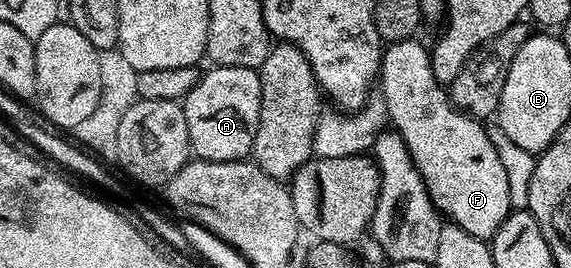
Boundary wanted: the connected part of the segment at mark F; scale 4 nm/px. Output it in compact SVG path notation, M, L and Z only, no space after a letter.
M419 39L390 42L384 48L379 64L377 85L378 88L383 88L381 96L388 109L388 122L393 126L394 132L401 135L403 148L417 167L436 210L450 224L469 231L469 235L480 239L494 237L507 214L512 212L508 176L505 175L500 156L497 155L495 142L489 140L484 122L467 116L466 112L451 104L448 90L435 80L428 46L423 46Z

